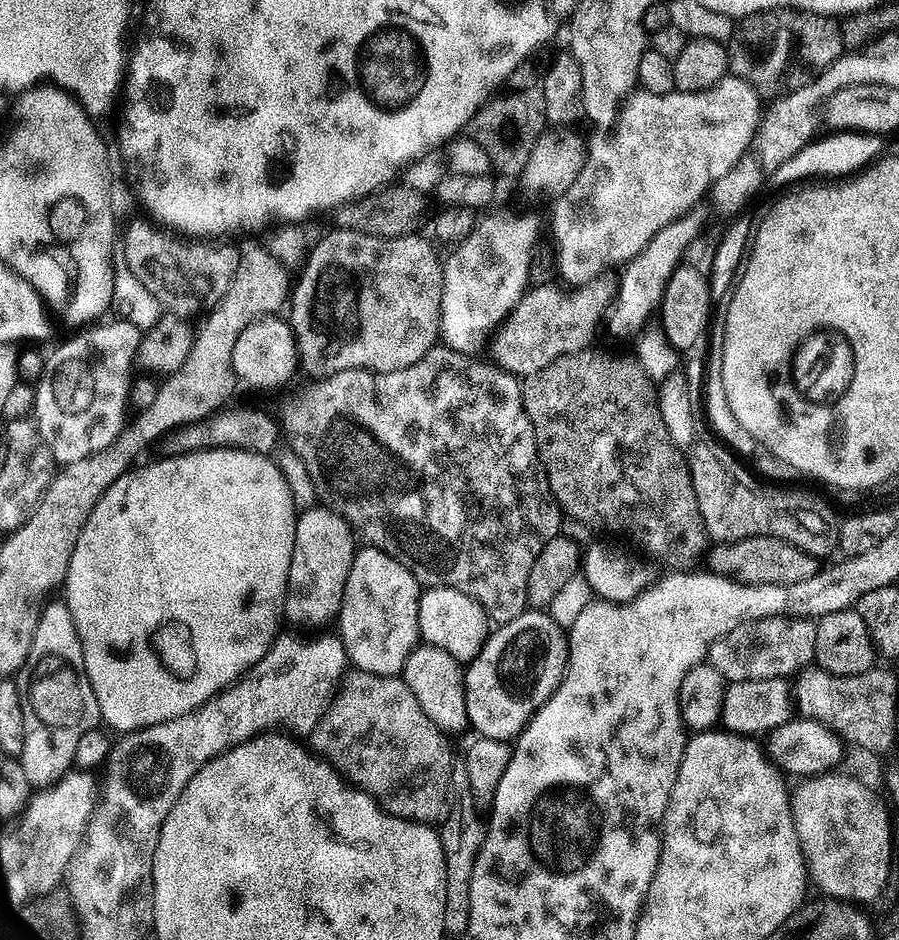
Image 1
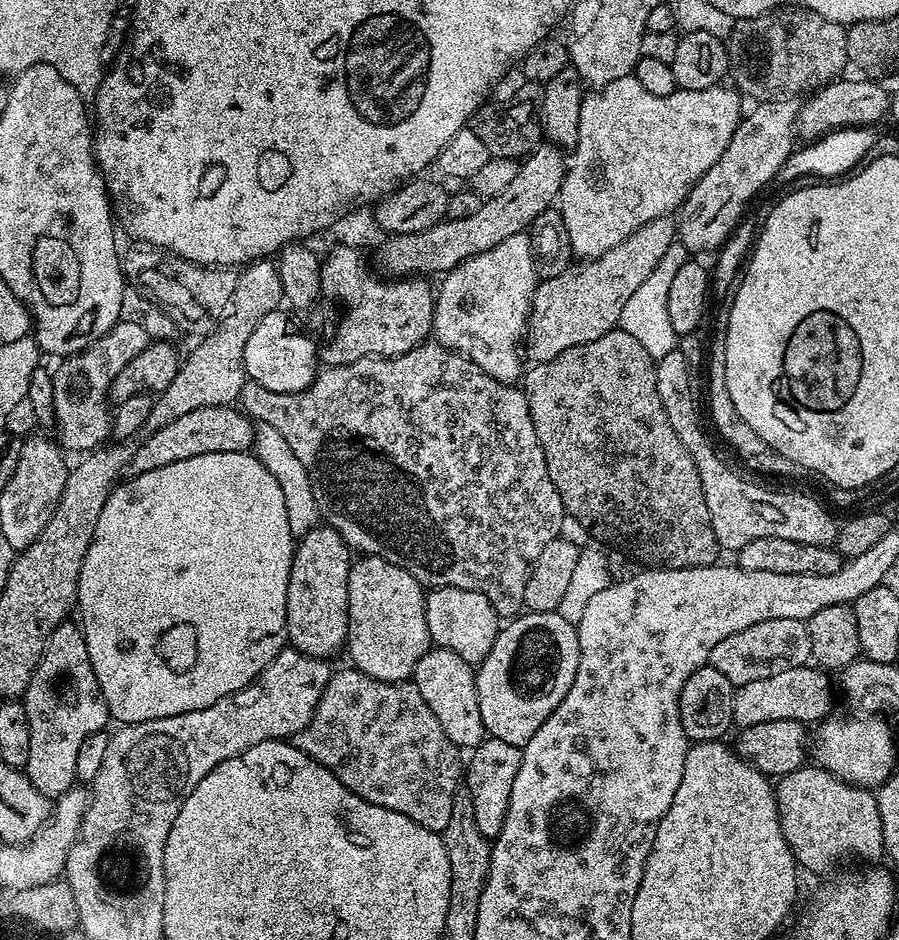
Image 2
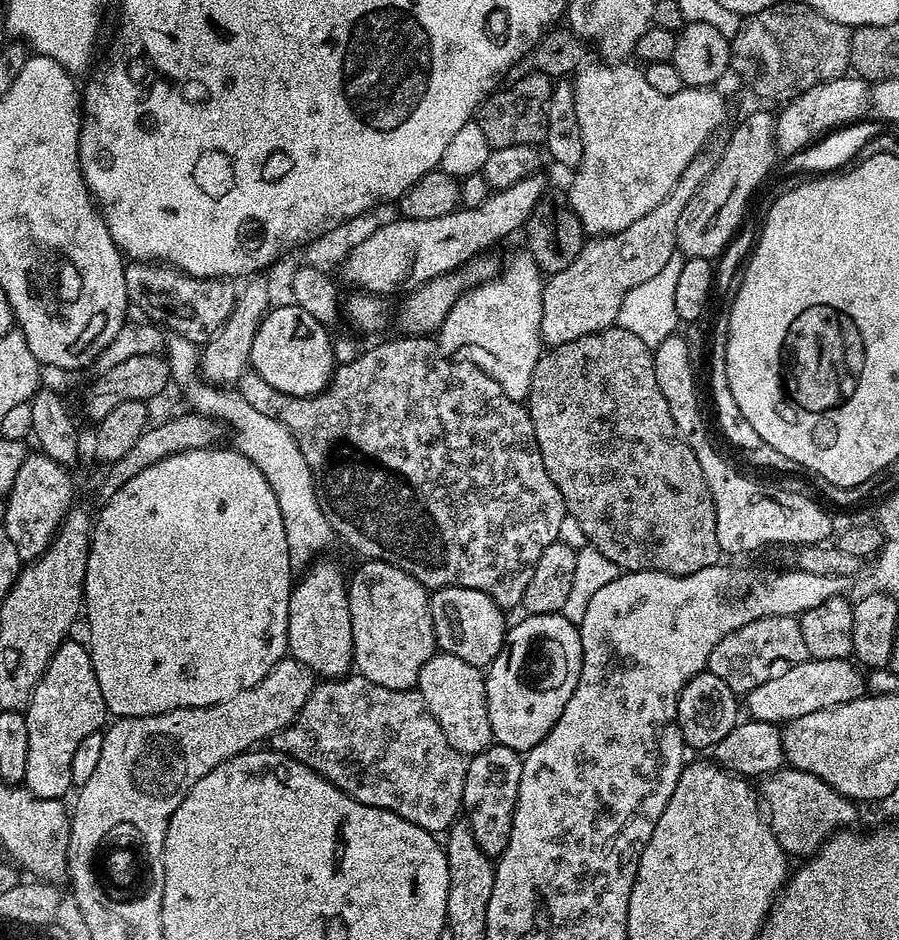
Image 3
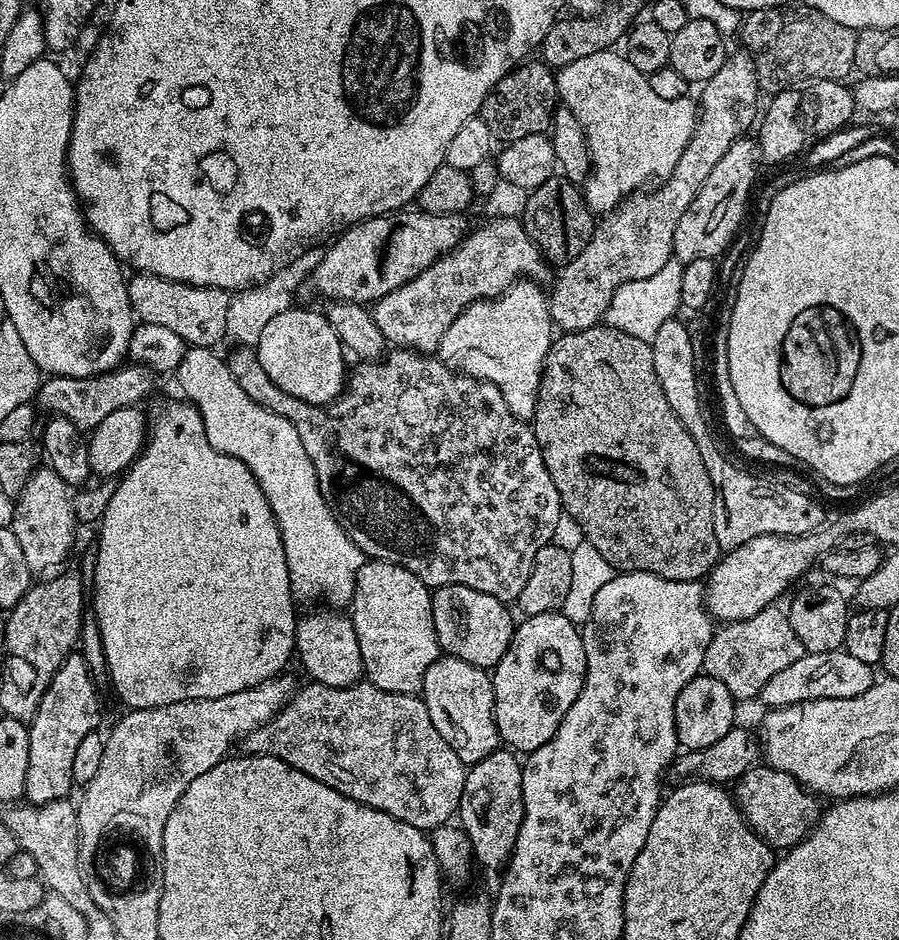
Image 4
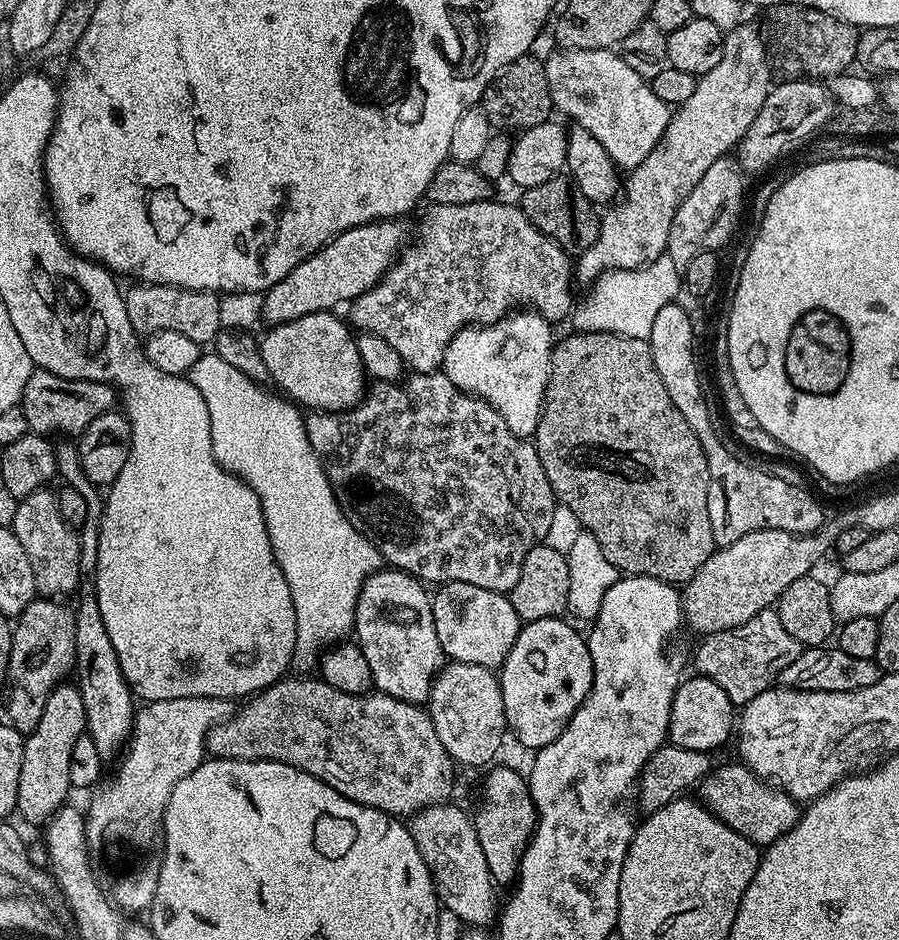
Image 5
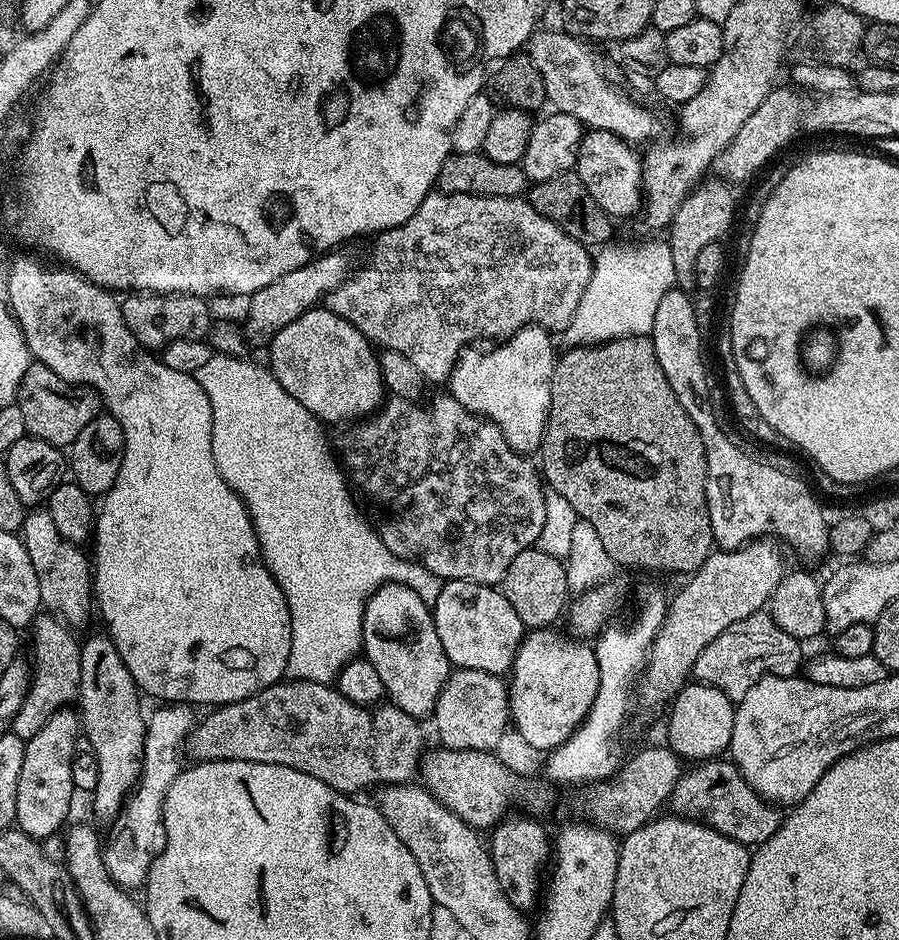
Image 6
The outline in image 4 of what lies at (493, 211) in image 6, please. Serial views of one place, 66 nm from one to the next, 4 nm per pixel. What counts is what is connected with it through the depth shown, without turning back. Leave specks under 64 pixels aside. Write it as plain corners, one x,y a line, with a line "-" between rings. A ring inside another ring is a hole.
500,216
475,228
476,225
453,252
435,260
413,280
398,286
398,290
375,301
371,314
389,345
413,352
435,353
442,342
442,334
450,330
450,322
458,318
461,310
479,300
501,296
517,280
531,278
544,282
547,278
549,265
519,219

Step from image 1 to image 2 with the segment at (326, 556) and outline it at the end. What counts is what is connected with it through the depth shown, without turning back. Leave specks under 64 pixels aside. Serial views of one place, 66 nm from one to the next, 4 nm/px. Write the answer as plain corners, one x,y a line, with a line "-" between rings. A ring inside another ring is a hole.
317,526
299,537
292,554
290,582
284,593
288,644
302,654
328,660
347,645
348,579
353,559
353,549
334,528

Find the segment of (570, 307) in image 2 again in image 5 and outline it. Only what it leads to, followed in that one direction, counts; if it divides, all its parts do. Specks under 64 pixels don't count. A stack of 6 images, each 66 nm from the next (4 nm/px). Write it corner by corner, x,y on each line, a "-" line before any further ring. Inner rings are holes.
741,22
737,28
729,28
724,34
724,45
722,46
722,59
718,62
718,66
714,66
714,70
710,70
705,76
699,77
694,86
694,94
690,94
690,98
686,98
686,102
679,105
672,115
672,120
666,126
664,137
660,139
659,144
650,155
641,162
636,168
631,169
627,173
626,179
622,184
622,192
624,196
617,199
600,217
600,233
594,242
594,246
590,246
585,252
579,253
578,259
574,264
574,280
577,285
585,284
591,286
604,275
605,272
613,272
616,268
642,268
645,264
651,264
658,257
665,255
667,250
667,238
670,235
670,224
674,219
674,214
678,211
690,190
694,190
694,186
698,186
698,181
702,178
702,174
706,174
706,170
710,170
710,166
714,166
714,162
718,162
723,156
729,155
739,145
740,140
746,134
746,130
750,130
750,122
754,122
754,118
758,118
758,110
762,110
762,102
766,102
768,93
773,87
772,68
768,65
768,52
764,49
764,40
760,37
760,32
754,25
748,22

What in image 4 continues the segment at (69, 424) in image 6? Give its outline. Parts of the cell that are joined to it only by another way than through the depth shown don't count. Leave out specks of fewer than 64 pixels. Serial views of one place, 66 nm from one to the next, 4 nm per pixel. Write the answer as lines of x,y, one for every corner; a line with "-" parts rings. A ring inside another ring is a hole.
128,362
123,366
115,368
112,372
104,372
101,376
87,376
86,378
78,378
77,376
54,376
49,375
47,379
39,386
34,400
41,409
45,408
46,413
52,416
61,416
69,419
84,434
91,433
92,429
98,426
98,422
103,422
105,418
114,410
122,410
123,408
137,407
152,392
152,379
154,373
151,368
145,368
139,362

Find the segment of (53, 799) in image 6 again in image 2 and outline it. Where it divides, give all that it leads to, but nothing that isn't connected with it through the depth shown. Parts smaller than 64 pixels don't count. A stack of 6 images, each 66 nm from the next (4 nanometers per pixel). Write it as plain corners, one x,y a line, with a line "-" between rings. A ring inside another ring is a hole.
75,623
60,624
48,637
40,665
30,678
22,703
30,722
30,758
23,771
34,786
34,790
38,790
38,794
58,798
69,792
77,783
78,750
82,747
82,742
86,742
90,733
105,731
109,727
107,724
110,724
108,707
100,693
98,678
94,678
94,670
90,666
90,654
86,654
84,633

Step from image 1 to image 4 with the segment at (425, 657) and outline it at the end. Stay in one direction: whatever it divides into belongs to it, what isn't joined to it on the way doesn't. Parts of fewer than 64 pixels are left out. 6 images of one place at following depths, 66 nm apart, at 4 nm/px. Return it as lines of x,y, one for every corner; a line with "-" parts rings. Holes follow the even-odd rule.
441,654
430,670
426,670
422,698
426,702
426,710
430,710
430,718
438,734
450,742
450,750
462,758
465,766
482,762
482,758
501,747
500,731
496,725
494,686
491,675
485,669
470,666
470,662
462,662
462,658

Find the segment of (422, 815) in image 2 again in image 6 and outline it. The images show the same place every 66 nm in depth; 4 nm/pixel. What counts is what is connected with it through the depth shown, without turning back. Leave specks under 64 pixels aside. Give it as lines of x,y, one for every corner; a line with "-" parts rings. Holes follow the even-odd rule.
285,679
279,684
270,686
266,690
262,690
258,694
254,694
250,698
246,698
242,702
234,702
233,704
221,704
213,707
208,717
201,719
192,733
188,735
186,752
193,761
199,762
209,760
210,762
218,762
219,760
237,760
238,762
262,762
263,764
277,764
278,766
290,766
294,770
302,770
302,774
310,774
314,778
318,778
322,782
326,782
326,786
330,786
334,790
345,794
360,794
363,788
379,789
381,786
395,786
397,784
409,783
419,773
422,763
422,757
425,755
424,748
424,732
420,729
421,721
415,716
406,714
406,710
397,708
391,703
384,702
379,706
371,708
363,708
354,702
350,702
350,698
346,698
332,684
319,684
318,682
306,682
305,680

